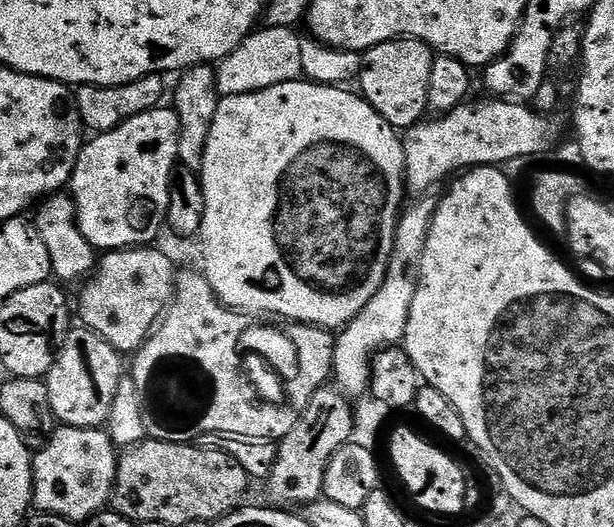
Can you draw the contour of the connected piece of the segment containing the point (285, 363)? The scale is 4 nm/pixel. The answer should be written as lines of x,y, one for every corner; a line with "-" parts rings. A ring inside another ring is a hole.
199,271
183,272
176,277
174,295
158,327
144,341
143,348
135,353
130,375
137,387
142,422
151,439
171,444
190,444
206,434
241,436
247,440
270,440
283,438
290,427
289,421
280,416
264,416
264,404
260,396
248,385
240,373
243,356
257,356
272,364
278,375
284,376
284,392
288,400
297,406
308,403
309,396
329,379
334,368
331,331
307,324
289,323
280,328
263,328
260,324
248,324
249,317
224,307
212,293
208,281

